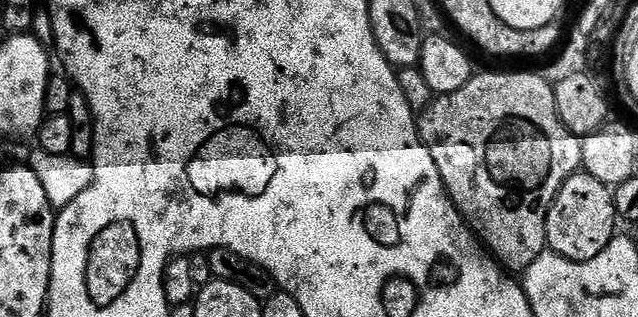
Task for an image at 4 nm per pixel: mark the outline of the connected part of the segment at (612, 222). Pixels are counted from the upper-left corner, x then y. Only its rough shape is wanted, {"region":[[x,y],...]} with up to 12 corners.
{"region":[[584,172],[562,184],[548,249],[595,260],[618,233],[613,190]]}

